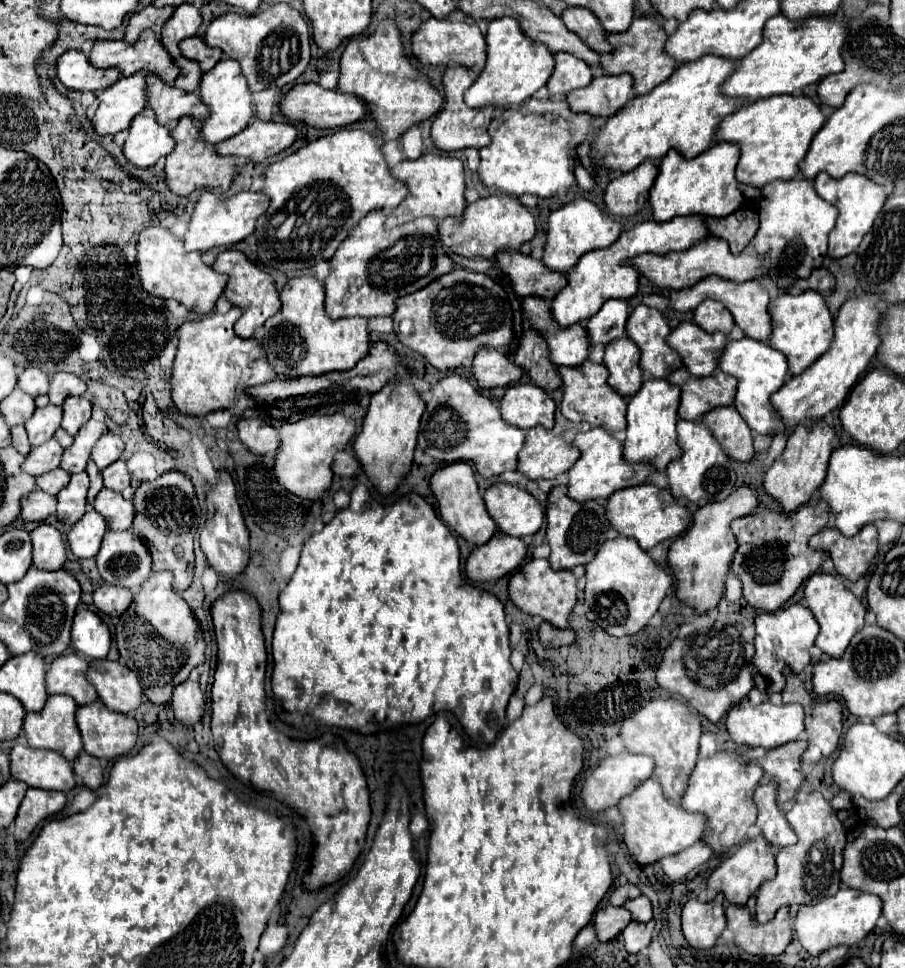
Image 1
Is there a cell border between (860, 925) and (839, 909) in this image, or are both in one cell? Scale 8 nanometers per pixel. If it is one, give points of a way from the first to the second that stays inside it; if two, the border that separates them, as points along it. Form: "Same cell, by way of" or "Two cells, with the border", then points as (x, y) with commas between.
Same cell, by way of (848, 921)

